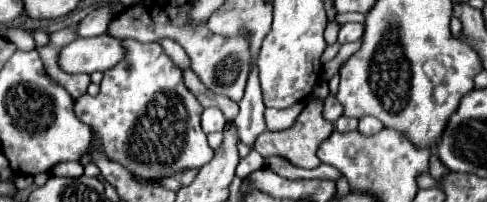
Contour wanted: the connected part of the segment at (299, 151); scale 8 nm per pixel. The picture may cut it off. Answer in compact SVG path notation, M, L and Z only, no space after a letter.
M312 98L306 108L300 112L298 120L294 122L292 128L288 130L282 130L282 132L270 132L266 130L262 136L258 136L256 144L254 144L254 150L260 152L264 158L268 156L282 156L286 160L290 160L294 166L300 166L300 168L318 168L320 166L320 160L316 156L316 150L318 150L318 144L330 136L330 132L334 130L334 124L330 124L330 120L326 120L322 116L322 100L320 98Z

